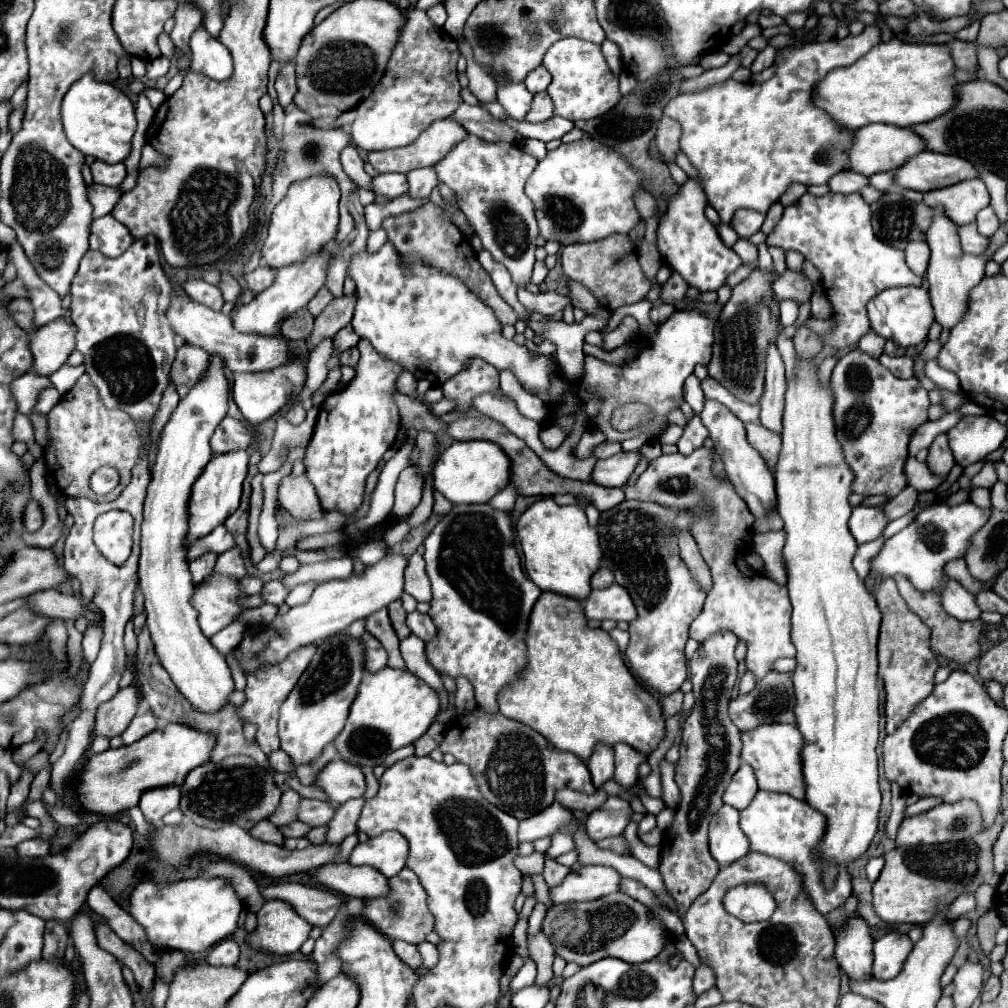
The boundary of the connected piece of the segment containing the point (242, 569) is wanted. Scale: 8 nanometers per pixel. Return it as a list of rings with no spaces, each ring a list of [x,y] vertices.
[[[234,546],[232,550],[226,550],[224,554],[218,556],[218,562],[214,566],[214,570],[222,572],[222,574],[230,574],[230,576],[246,576],[246,566],[242,560],[242,552],[238,546]]]

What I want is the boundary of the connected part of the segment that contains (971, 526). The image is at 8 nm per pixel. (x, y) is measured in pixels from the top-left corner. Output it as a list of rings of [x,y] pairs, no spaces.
[[[970,500],[964,504],[956,504],[956,506],[932,504],[932,506],[924,508],[924,512],[920,512],[912,524],[908,524],[896,536],[886,540],[882,546],[882,552],[872,558],[870,574],[864,580],[868,592],[874,594],[876,580],[880,580],[880,578],[892,578],[894,574],[906,574],[910,578],[910,582],[914,586],[918,584],[918,588],[922,592],[940,590],[944,610],[950,616],[954,616],[958,620],[980,618],[982,610],[976,606],[976,594],[962,588],[956,580],[948,580],[944,576],[944,564],[954,558],[964,558],[964,554],[968,552],[968,546],[972,542],[972,536],[976,534],[976,530],[980,530],[988,522],[988,518],[990,518],[990,510],[982,510]]]

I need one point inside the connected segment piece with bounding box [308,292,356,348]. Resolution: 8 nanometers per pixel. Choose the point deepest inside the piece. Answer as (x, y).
(338, 313)

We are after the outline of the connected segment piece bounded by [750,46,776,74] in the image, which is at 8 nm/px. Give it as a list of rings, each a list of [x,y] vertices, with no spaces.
[[[766,46],[762,52],[758,52],[758,56],[756,56],[756,60],[754,60],[754,64],[752,64],[750,70],[754,74],[762,72],[764,68],[768,68],[768,66],[774,64],[774,58],[776,58],[776,48],[774,46]]]

